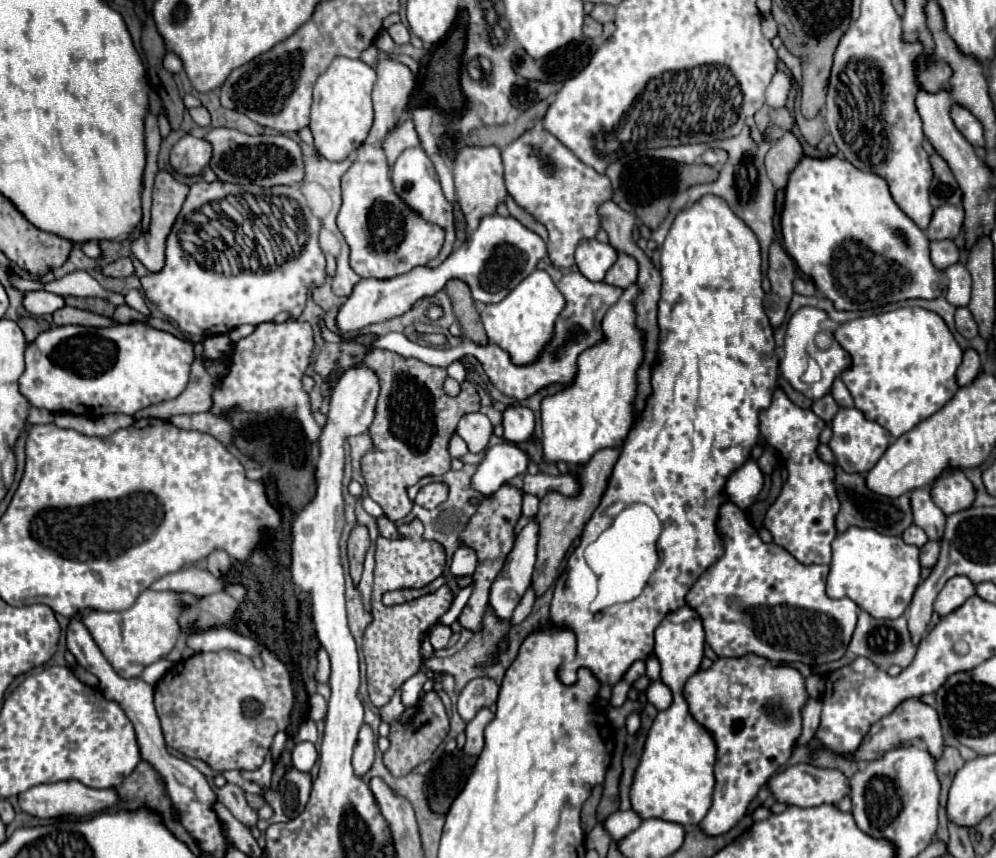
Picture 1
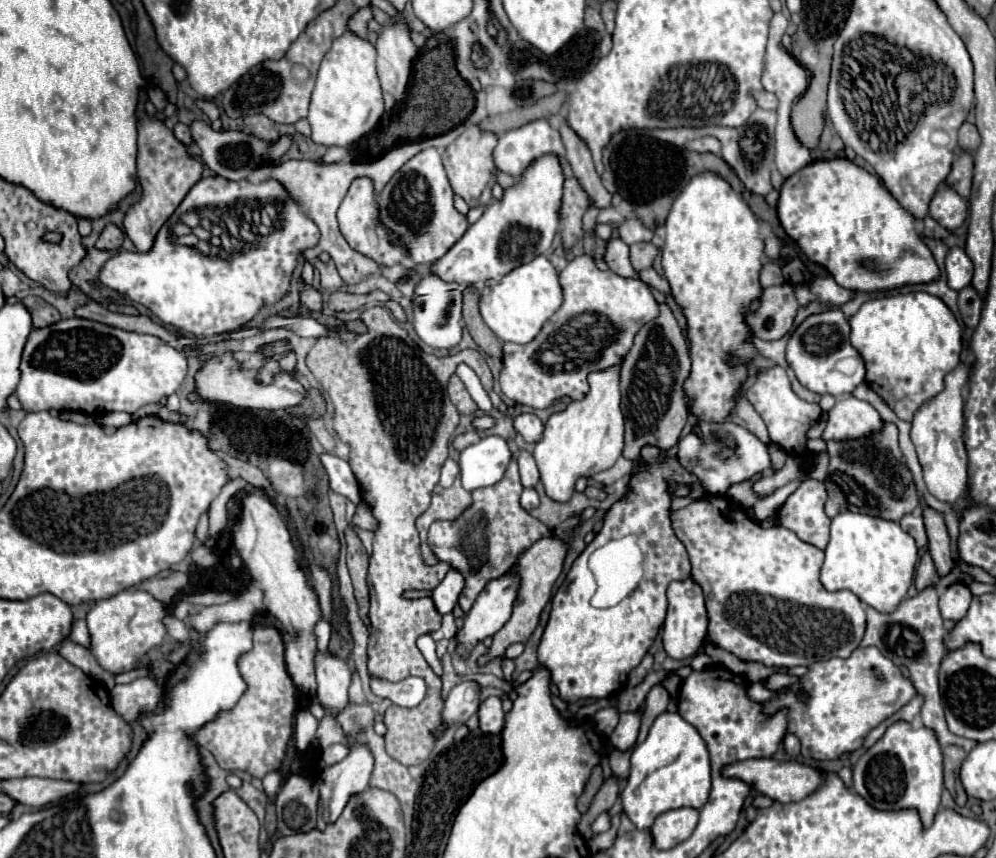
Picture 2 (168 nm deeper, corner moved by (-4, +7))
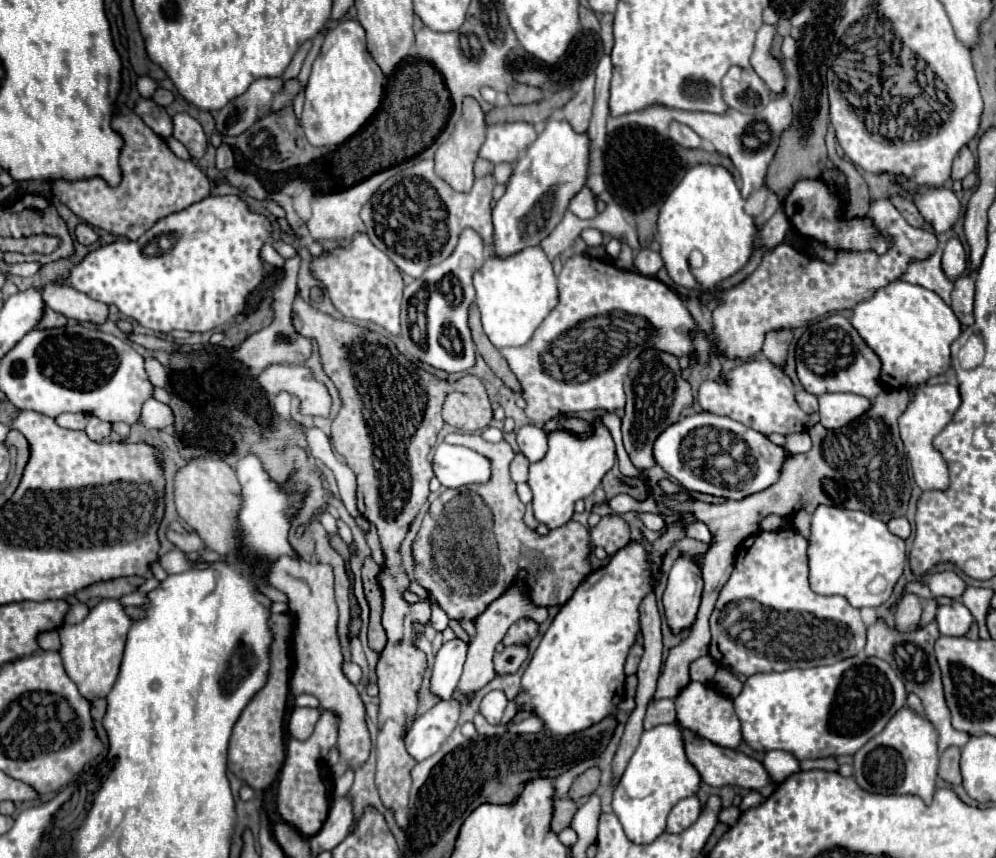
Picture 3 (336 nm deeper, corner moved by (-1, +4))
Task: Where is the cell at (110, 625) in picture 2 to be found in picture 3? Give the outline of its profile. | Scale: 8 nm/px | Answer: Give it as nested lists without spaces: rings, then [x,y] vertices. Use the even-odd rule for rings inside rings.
[[[102,600],[80,624],[64,624],[58,628],[60,656],[66,674],[72,678],[72,682],[76,682],[80,694],[88,698],[88,702],[94,702],[96,698],[106,698],[112,690],[124,652],[124,638],[130,624],[132,620],[124,614],[124,608],[118,600]]]

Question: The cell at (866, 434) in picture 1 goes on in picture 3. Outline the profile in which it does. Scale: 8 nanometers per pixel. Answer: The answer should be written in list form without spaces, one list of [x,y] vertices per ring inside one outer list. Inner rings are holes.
[[[822,394],[820,400],[820,424],[828,430],[836,430],[858,418],[870,408],[870,400],[856,394]]]

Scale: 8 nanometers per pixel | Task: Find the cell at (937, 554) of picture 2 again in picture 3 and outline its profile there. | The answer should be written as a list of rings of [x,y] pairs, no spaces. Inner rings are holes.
[[[938,572],[938,574],[932,574],[928,578],[928,588],[930,592],[938,598],[938,596],[948,596],[948,598],[954,598],[958,600],[964,590],[966,590],[966,584],[964,580],[956,574],[956,572]]]

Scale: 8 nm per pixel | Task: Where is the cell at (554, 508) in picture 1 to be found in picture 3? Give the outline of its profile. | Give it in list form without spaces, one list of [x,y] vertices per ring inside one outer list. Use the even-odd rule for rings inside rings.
[[[522,572],[520,578],[518,578],[518,582],[516,582],[516,586],[510,588],[506,594],[502,594],[498,600],[494,600],[494,602],[486,608],[486,612],[480,614],[480,616],[476,618],[476,622],[474,622],[476,634],[474,634],[474,638],[468,642],[468,654],[466,654],[466,662],[464,662],[464,672],[462,672],[462,678],[460,678],[460,682],[458,682],[458,692],[460,692],[462,696],[466,696],[468,700],[470,700],[480,688],[484,688],[488,682],[494,680],[496,672],[494,672],[492,656],[494,656],[494,652],[496,652],[496,644],[502,642],[506,630],[508,630],[518,618],[524,618],[524,616],[534,618],[538,624],[546,622],[546,618],[548,618],[548,610],[534,606],[534,604],[530,602],[530,598],[524,594],[524,586],[522,586],[524,576],[526,576],[526,574]]]

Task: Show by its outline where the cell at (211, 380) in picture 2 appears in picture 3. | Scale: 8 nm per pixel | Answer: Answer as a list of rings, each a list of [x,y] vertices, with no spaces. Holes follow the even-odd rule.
[[[270,366],[266,368],[256,382],[260,388],[264,388],[268,394],[278,394],[280,390],[286,390],[302,400],[302,414],[310,416],[322,416],[326,418],[330,414],[332,398],[328,394],[328,388],[318,382],[312,376],[312,370],[306,366]]]

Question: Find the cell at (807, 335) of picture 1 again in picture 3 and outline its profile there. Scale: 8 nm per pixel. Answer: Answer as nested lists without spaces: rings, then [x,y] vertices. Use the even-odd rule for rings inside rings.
[[[832,314],[812,324],[796,346],[798,378],[802,386],[814,396],[826,392],[852,392],[874,400],[882,390],[880,366],[882,364],[878,354],[870,350],[870,346],[860,338],[860,334],[850,324],[850,320],[840,314]]]

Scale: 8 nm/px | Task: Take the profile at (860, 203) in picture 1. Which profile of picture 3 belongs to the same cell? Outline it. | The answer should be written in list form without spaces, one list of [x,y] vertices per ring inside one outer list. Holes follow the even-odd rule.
[[[800,180],[788,198],[784,200],[784,210],[792,226],[810,238],[816,238],[824,242],[828,248],[834,250],[876,250],[878,254],[884,254],[890,248],[890,238],[880,236],[872,222],[866,218],[854,218],[854,220],[840,220],[840,200],[832,188],[828,188],[822,180]]]

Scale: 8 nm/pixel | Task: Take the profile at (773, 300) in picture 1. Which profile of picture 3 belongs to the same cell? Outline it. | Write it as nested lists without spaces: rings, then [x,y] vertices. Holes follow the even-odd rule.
[[[790,330],[770,332],[770,334],[766,334],[762,354],[764,354],[772,364],[784,366],[784,364],[786,364],[786,356],[788,356],[788,346],[790,346],[790,342],[792,342],[792,332],[790,332]]]

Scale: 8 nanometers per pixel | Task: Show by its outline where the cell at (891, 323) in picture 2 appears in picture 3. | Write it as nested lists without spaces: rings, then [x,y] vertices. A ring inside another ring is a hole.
[[[894,280],[888,286],[876,290],[872,298],[858,302],[850,322],[860,332],[864,342],[880,356],[882,384],[886,388],[910,388],[914,384],[928,382],[932,376],[944,374],[950,368],[950,344],[960,336],[962,330],[952,308],[936,292],[904,280]]]

